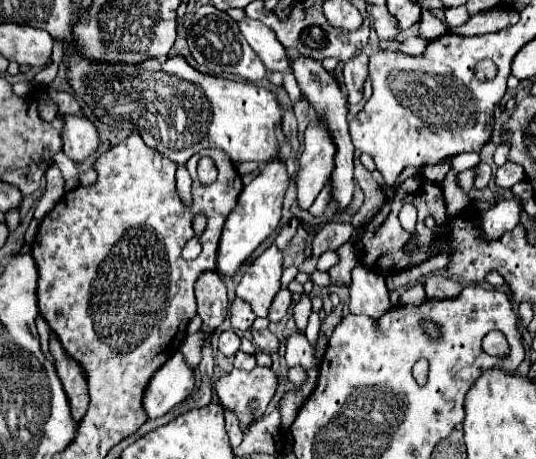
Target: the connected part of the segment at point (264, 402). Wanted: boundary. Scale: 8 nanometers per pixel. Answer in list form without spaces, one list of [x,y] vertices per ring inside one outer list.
[[[255,367],[253,371],[233,369],[215,383],[215,395],[223,409],[233,411],[241,427],[247,429],[253,421],[263,417],[269,401],[277,389],[277,377],[267,367]]]

